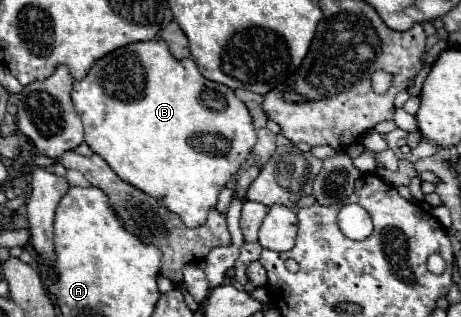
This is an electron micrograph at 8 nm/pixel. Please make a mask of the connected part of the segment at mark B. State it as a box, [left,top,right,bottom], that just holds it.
[71,40,257,226]

